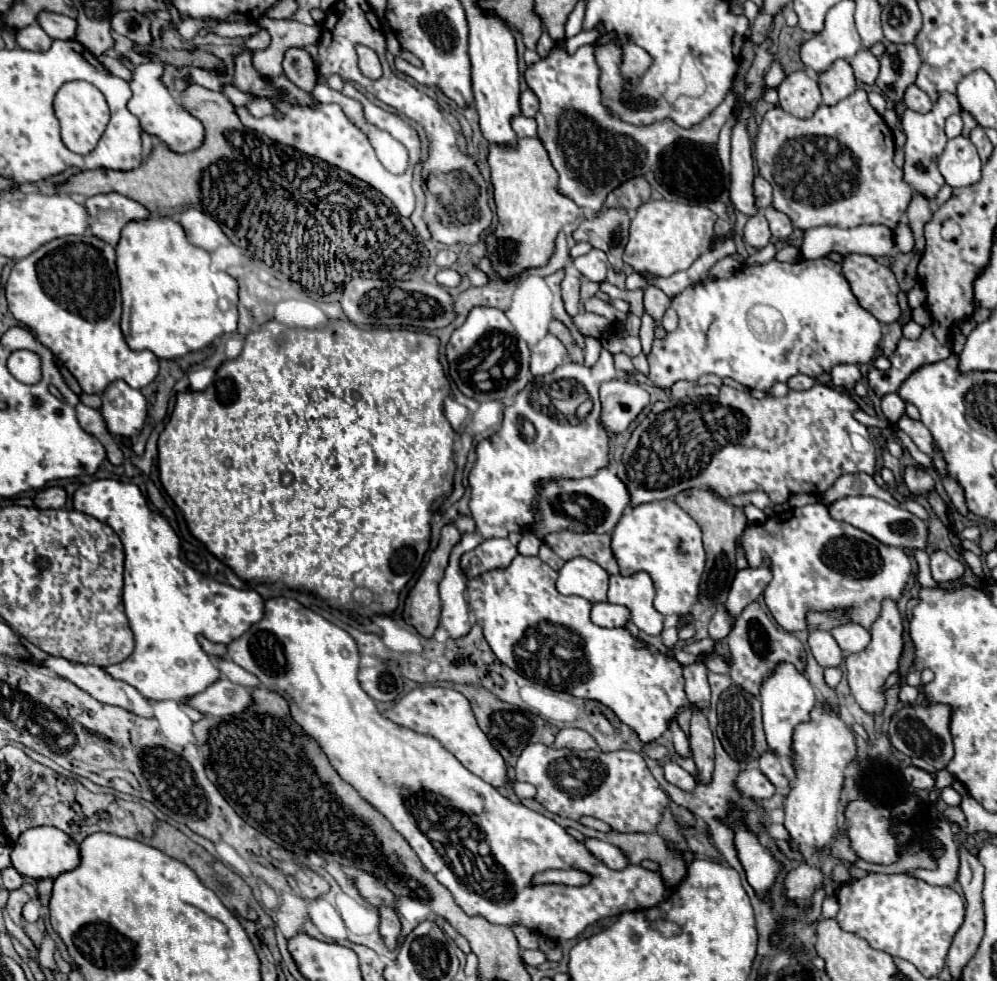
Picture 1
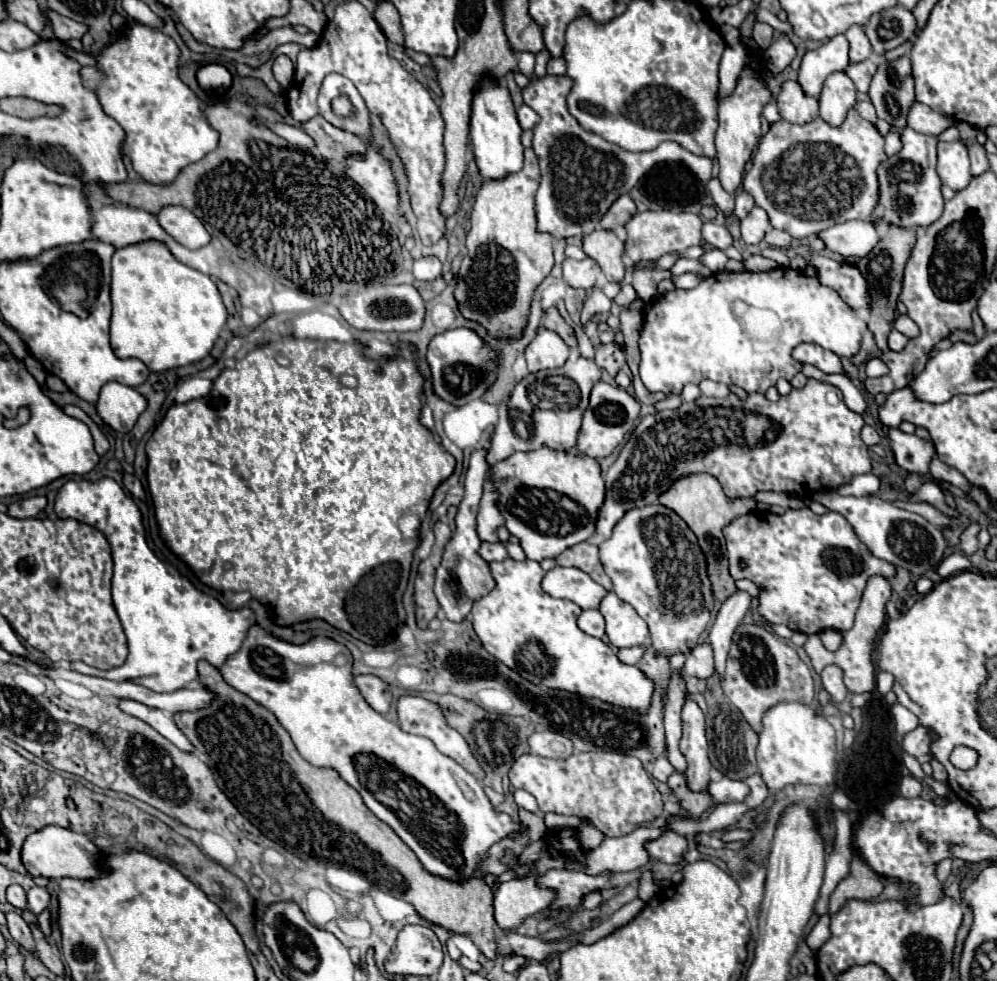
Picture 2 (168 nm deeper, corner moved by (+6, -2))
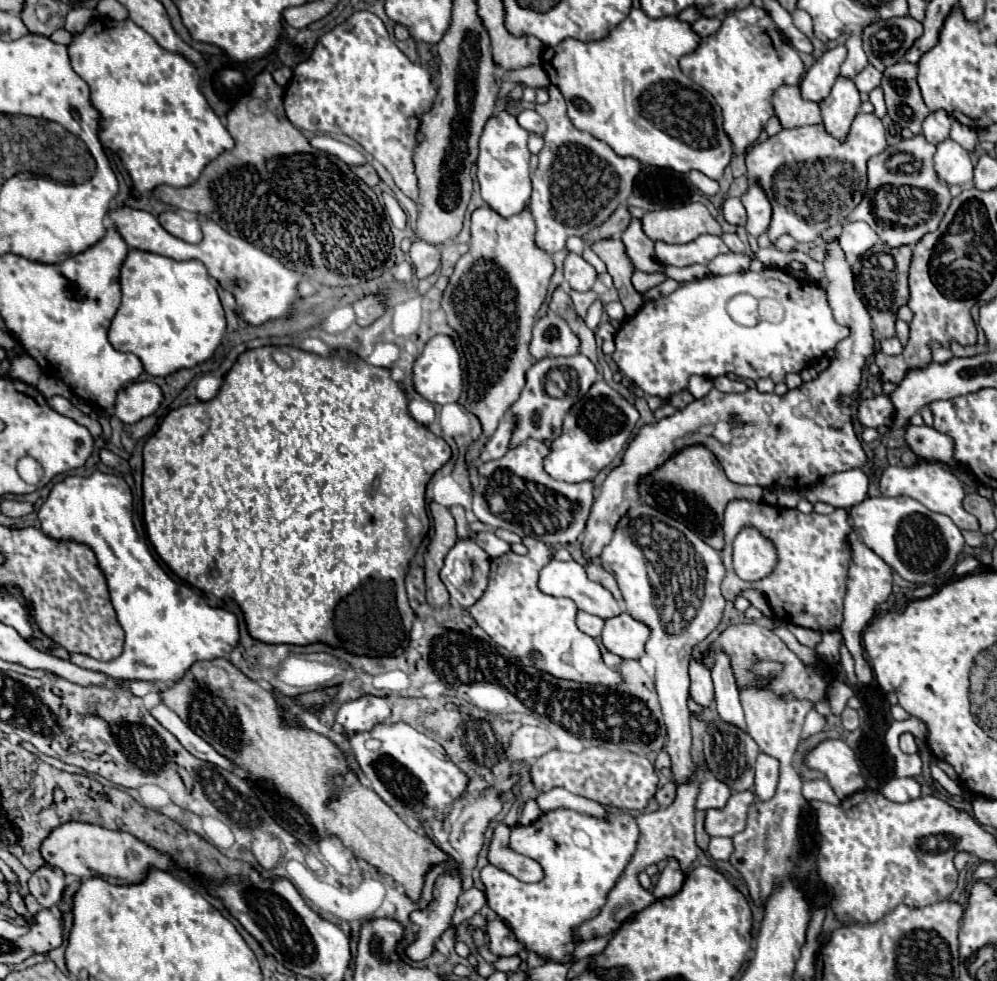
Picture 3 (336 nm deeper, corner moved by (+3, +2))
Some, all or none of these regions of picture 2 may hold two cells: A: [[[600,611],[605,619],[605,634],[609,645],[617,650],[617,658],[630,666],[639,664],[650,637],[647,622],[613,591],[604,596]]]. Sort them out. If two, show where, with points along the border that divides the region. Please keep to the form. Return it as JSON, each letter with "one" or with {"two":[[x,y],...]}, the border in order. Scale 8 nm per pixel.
{"A":{"two":[[644,645],[620,647],[617,650]]}}

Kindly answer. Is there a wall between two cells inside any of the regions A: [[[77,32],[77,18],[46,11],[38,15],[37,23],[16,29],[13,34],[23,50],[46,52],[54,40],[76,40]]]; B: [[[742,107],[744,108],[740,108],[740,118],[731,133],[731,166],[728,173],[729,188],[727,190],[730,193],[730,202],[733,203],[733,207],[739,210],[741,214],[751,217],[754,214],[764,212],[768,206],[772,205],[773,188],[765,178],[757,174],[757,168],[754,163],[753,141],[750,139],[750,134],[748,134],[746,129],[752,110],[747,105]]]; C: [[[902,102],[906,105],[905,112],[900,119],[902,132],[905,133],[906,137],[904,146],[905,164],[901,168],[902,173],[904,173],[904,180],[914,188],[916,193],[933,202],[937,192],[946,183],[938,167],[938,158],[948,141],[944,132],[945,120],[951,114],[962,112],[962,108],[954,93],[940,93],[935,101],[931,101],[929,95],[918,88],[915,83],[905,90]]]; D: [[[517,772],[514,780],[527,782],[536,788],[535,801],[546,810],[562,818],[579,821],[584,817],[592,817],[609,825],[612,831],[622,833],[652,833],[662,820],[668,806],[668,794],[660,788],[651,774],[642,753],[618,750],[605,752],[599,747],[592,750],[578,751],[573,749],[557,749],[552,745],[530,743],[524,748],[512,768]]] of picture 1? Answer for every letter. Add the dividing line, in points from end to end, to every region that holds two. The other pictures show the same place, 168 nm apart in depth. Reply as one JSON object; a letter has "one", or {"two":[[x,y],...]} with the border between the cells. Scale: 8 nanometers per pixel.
{"A":{"two":[[37,22],[45,32],[54,39]]},"B":{"two":[[757,174],[753,178],[753,196],[757,207],[761,211]]},"C":{"two":[[932,101],[931,107],[926,112],[917,112],[908,107],[906,108]]},"D":"one"}

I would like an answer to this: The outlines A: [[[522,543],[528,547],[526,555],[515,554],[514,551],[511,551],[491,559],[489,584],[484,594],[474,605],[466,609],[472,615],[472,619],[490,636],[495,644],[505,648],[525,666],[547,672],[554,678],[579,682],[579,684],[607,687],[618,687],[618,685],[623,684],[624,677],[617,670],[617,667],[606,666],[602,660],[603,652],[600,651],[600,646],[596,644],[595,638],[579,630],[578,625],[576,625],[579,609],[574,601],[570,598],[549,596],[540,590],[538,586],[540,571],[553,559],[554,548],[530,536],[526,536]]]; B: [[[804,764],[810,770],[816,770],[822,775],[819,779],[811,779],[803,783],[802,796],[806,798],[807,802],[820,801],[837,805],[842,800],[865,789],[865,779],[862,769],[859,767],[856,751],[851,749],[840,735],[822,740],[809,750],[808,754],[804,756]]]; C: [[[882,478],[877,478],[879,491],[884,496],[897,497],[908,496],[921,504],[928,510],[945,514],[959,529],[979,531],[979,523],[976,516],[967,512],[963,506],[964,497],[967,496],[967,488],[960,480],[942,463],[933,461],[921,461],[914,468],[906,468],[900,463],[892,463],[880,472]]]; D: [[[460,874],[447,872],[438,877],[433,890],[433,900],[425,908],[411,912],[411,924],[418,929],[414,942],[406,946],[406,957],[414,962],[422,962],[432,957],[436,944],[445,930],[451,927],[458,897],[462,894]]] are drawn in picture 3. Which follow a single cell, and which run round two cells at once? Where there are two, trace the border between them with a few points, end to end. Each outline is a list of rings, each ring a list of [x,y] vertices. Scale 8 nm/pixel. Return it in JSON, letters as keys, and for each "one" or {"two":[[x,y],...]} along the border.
{"A":"one","B":{"two":[[822,775],[831,788],[840,801]]},"C":"one","D":"one"}

